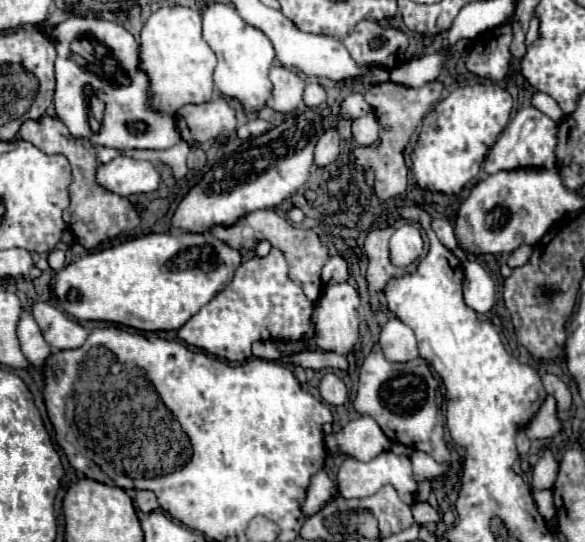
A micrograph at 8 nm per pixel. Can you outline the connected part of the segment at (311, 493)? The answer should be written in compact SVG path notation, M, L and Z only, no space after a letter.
M320 469L312 477L312 481L310 481L310 489L308 489L308 495L306 495L306 501L304 501L302 511L306 515L312 515L320 507L324 507L334 495L336 495L336 485L330 481L330 477L326 475L326 471Z

